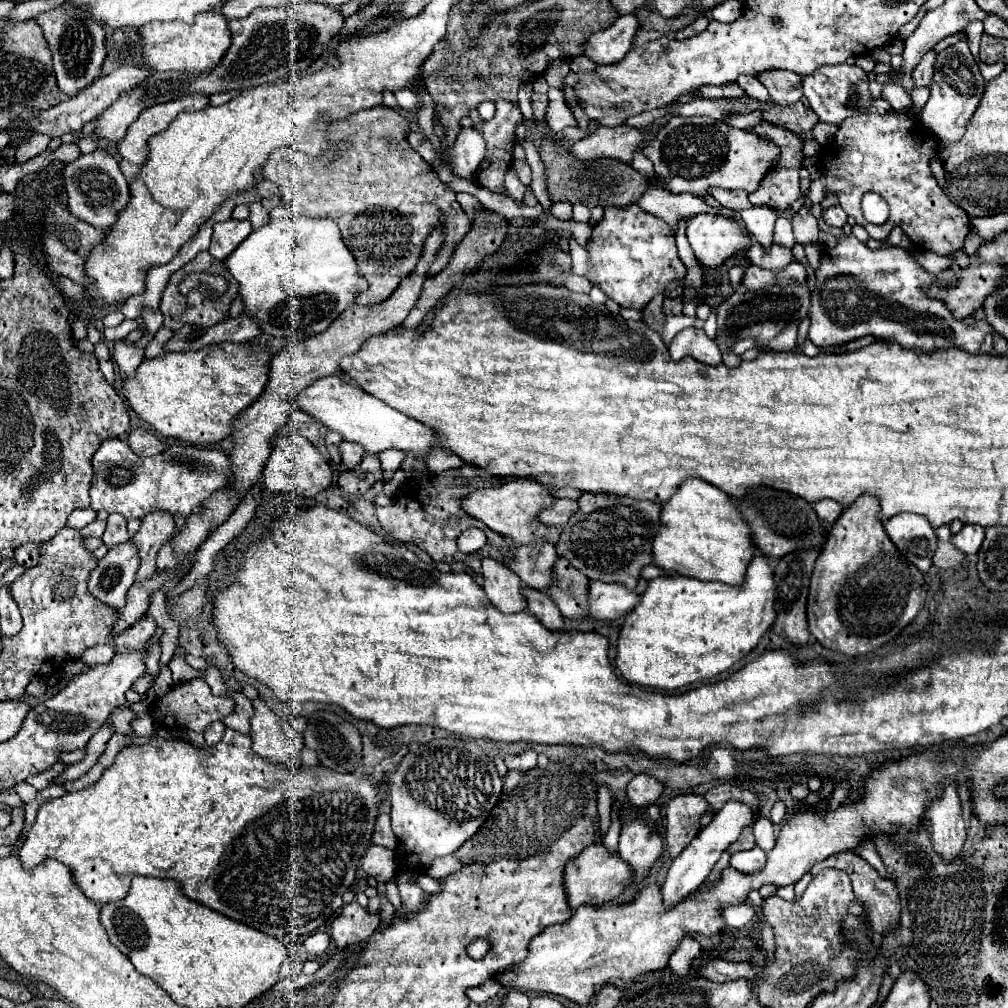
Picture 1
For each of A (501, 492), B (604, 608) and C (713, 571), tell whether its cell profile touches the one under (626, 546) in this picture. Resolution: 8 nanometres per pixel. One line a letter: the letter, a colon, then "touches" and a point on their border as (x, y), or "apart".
A: touches (558, 537)
B: touches (612, 582)
C: touches (656, 533)

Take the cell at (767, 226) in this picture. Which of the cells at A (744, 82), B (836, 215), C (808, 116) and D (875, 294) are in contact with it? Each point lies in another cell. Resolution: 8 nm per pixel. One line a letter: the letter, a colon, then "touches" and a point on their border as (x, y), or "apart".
A: apart
B: apart
C: apart
D: apart

